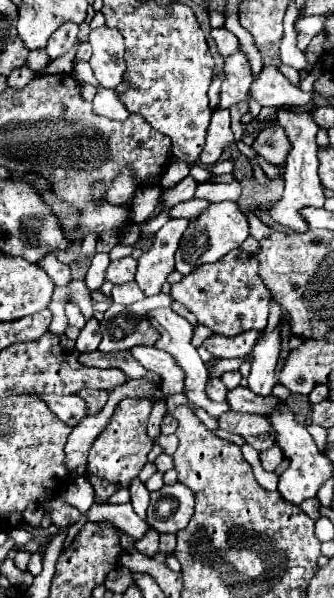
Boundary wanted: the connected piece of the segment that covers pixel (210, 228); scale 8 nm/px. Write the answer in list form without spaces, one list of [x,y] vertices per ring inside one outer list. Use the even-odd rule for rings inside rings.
[[[234,201],[212,203],[204,213],[200,213],[200,217],[192,219],[188,229],[184,231],[180,239],[180,247],[176,251],[176,271],[180,271],[182,275],[188,275],[198,265],[214,263],[226,253],[230,253],[232,249],[238,249],[246,241],[248,235],[250,235],[248,219]]]

